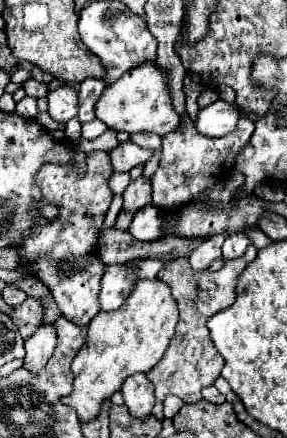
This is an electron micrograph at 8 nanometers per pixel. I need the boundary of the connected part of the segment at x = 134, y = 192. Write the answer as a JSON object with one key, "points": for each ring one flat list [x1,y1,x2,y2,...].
{"points":[[139,177,137,181,131,181,129,187,125,189,125,193,123,193,123,207,121,207,121,213,119,213,117,221,115,221,115,229,125,231,131,225,133,215,141,207,151,203,149,195,151,195,151,183,147,179]]}

